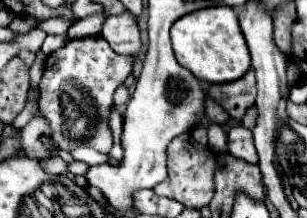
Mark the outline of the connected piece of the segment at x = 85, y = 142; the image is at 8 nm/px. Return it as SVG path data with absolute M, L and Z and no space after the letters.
M100 36L70 40L46 58L40 82L40 98L50 98L50 106L40 106L52 128L52 140L58 148L70 152L78 146L90 146L108 154L112 148L112 132L108 128L108 112L114 108L114 90L132 72L134 60L120 56Z

